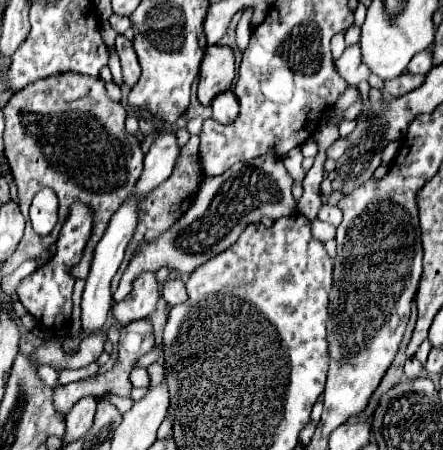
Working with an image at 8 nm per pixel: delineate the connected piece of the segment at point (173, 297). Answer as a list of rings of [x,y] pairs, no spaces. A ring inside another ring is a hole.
[[[174,277],[174,279],[168,279],[162,287],[162,297],[164,301],[174,307],[174,305],[180,305],[188,299],[188,293],[186,293],[186,285],[180,277]]]

